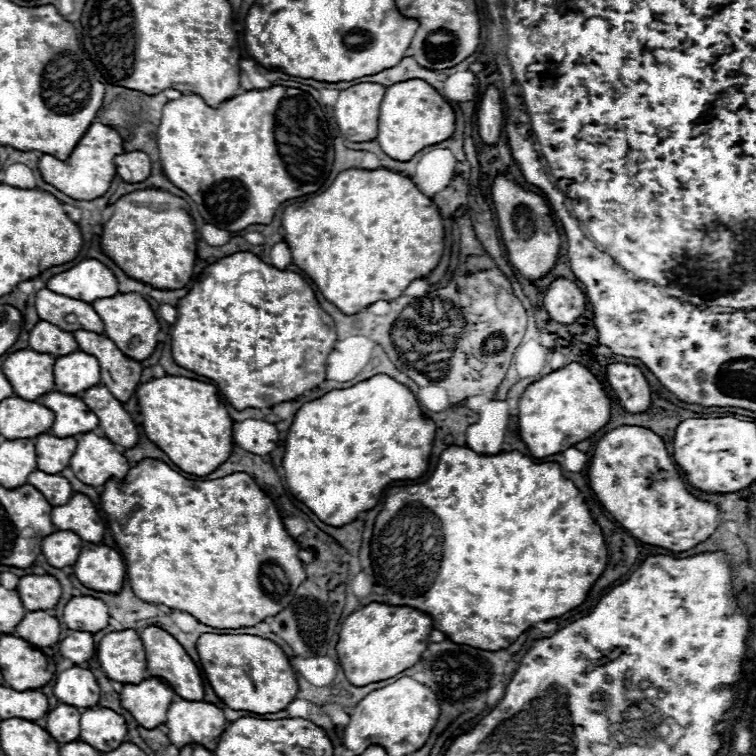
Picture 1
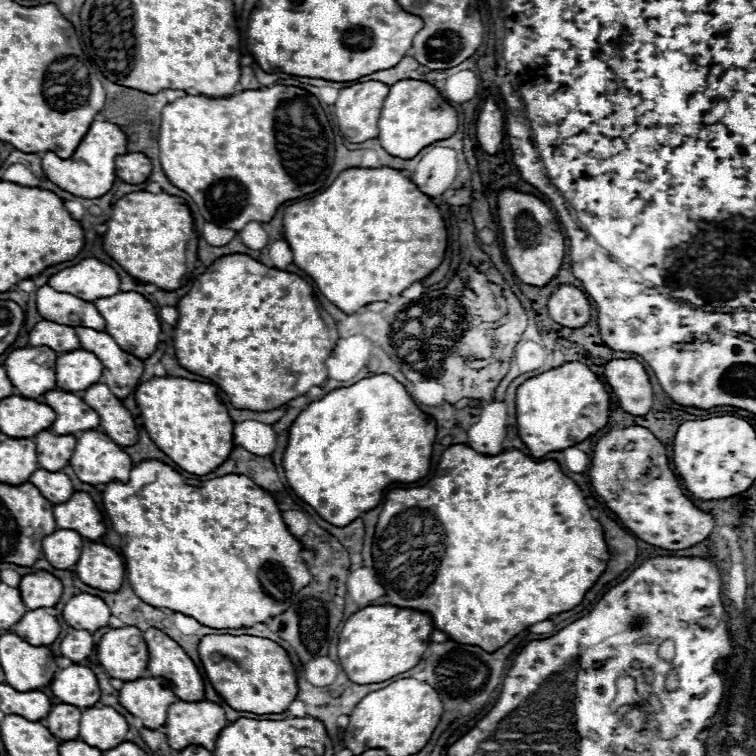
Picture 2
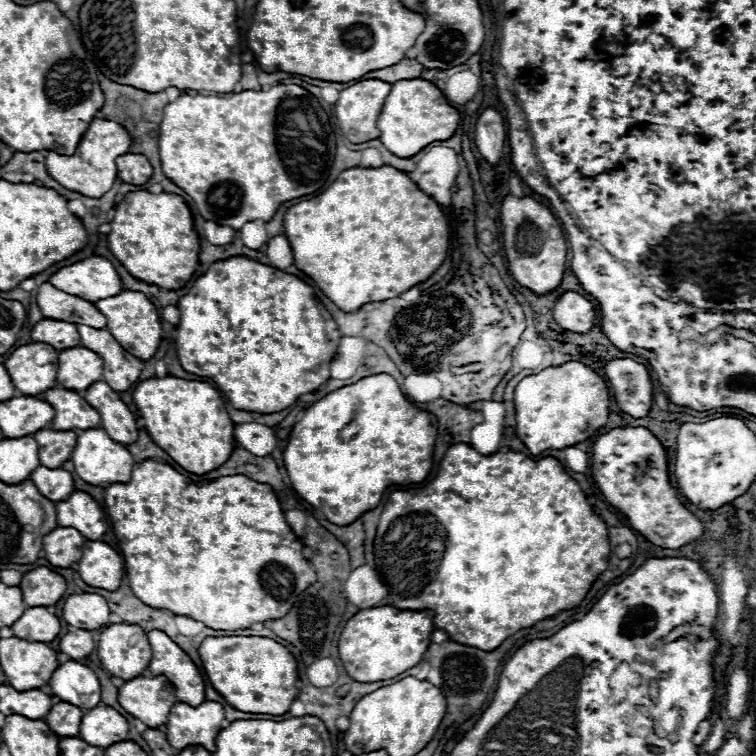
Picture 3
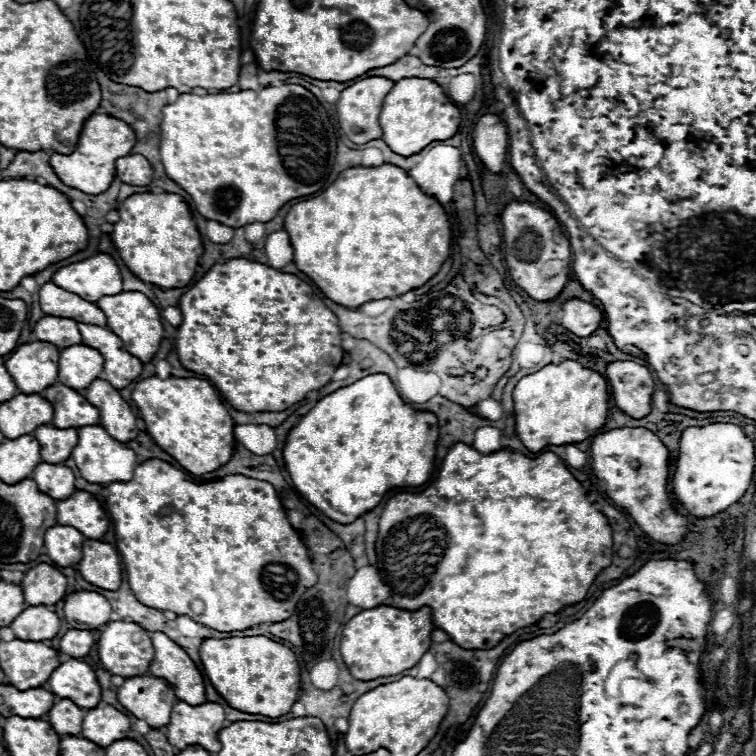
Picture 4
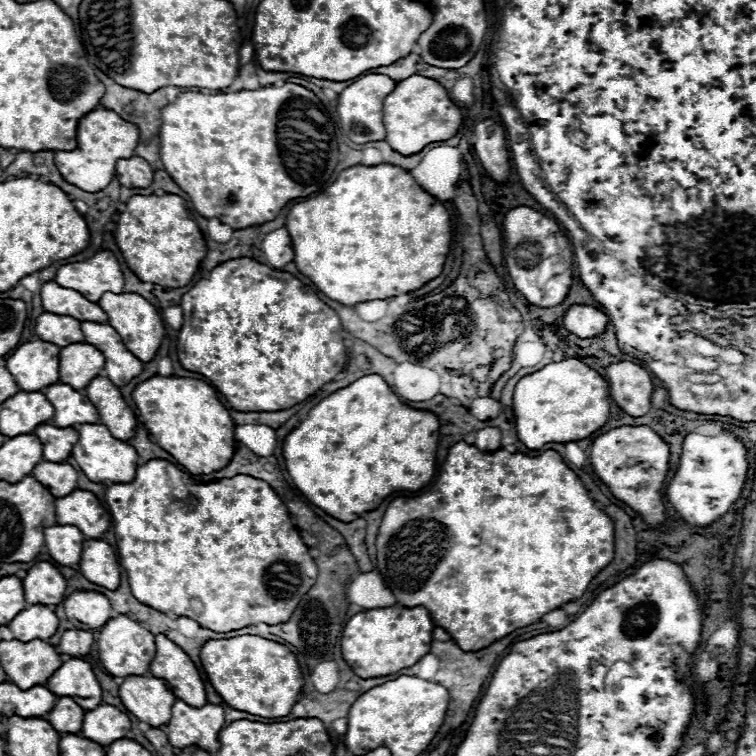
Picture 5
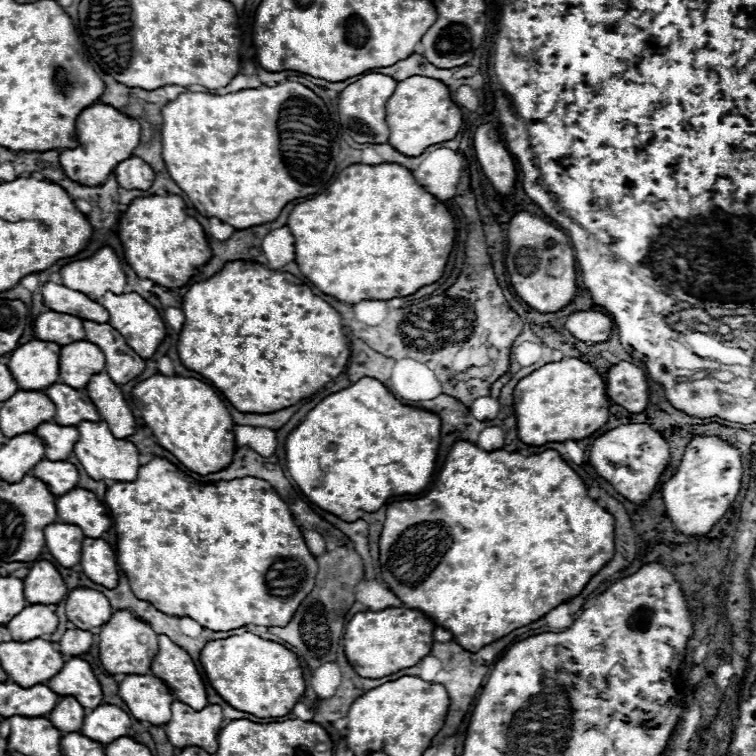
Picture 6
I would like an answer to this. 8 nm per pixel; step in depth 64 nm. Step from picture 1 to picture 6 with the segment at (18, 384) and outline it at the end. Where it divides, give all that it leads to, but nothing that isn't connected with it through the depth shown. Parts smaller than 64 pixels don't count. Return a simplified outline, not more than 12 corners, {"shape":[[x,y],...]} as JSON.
{"shape":[[30,340],[18,346],[8,370],[20,390],[60,380],[60,344]]}

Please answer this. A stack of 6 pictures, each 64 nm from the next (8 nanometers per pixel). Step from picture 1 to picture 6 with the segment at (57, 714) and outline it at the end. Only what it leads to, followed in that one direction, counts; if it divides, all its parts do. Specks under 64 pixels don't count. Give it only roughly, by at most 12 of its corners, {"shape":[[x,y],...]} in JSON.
{"shape":[[62,696],[48,720],[60,732],[78,732],[86,710],[74,696]]}

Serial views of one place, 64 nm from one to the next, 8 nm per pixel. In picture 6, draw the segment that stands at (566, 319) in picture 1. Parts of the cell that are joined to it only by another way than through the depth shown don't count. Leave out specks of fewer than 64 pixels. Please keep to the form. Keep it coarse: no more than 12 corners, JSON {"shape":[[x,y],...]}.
{"shape":[[576,312],[566,328],[582,342],[606,342],[612,320],[600,312]]}

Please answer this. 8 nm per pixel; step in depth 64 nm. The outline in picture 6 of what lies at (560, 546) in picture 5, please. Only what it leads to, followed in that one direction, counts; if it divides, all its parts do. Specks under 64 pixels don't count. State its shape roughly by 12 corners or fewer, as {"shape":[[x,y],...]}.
{"shape":[[452,446],[382,580],[468,652],[578,596],[614,516],[556,450]]}

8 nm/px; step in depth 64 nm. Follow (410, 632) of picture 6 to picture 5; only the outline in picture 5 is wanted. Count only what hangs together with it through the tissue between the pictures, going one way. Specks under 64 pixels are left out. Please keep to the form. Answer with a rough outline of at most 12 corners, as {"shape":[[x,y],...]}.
{"shape":[[426,608],[358,612],[342,632],[356,676],[378,678],[430,652]]}

